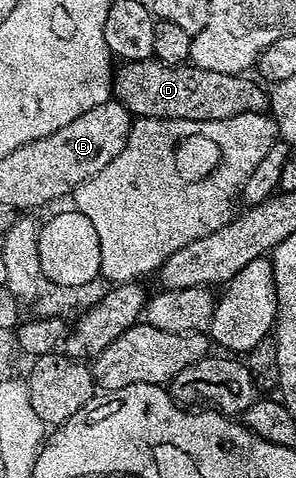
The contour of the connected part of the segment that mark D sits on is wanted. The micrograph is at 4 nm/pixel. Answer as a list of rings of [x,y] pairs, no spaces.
[[[152,57],[138,62],[122,61],[113,75],[112,97],[122,102],[129,113],[137,118],[210,122],[227,120],[240,114],[268,111],[270,98],[266,87],[260,81],[257,82],[252,82],[245,74],[207,72],[207,68],[199,68],[192,64],[168,66]]]

